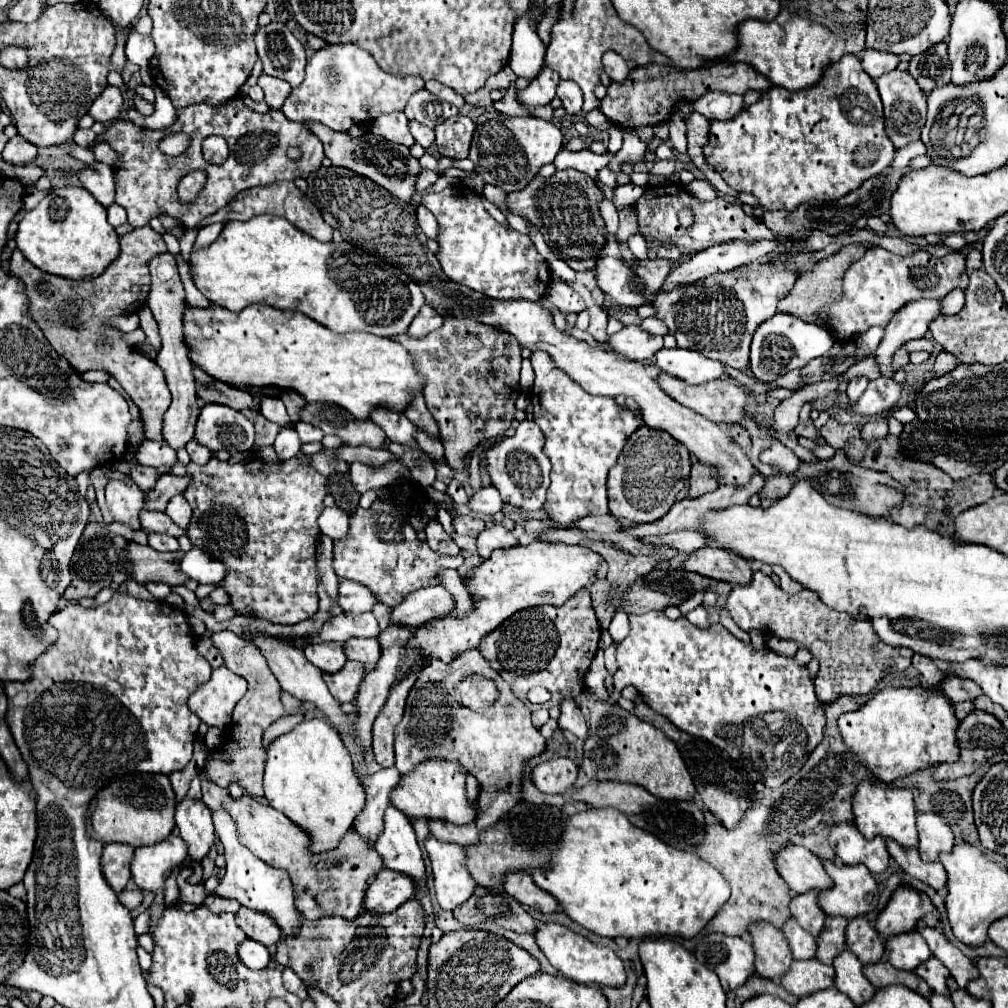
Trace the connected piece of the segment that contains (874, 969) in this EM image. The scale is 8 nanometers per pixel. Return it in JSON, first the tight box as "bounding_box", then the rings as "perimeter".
{"bounding_box":[862,962,930,998],"perimeter":[[[874,962],[874,964],[864,964],[862,966],[864,976],[870,980],[872,986],[882,988],[882,986],[890,986],[890,984],[904,984],[910,990],[918,992],[920,996],[928,998],[930,996],[930,986],[918,978],[914,972],[906,972],[906,970],[896,970],[892,964],[888,962]]]}

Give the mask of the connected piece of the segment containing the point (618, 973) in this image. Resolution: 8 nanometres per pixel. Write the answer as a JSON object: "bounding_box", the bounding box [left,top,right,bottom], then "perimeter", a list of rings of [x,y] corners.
{"bounding_box":[534,922,626,986],"perimeter":[[[540,922],[534,938],[540,946],[540,950],[546,954],[550,964],[562,972],[566,978],[580,982],[580,984],[598,984],[598,986],[624,986],[626,972],[622,960],[606,946],[598,946],[590,942],[588,938],[572,932],[566,926],[554,924],[554,922]]]}

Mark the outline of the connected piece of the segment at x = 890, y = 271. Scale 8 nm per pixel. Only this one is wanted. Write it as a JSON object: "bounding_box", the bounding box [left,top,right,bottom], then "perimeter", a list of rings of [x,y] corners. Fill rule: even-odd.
{"bounding_box":[822,248,968,340],"perimeter":[[[870,248],[866,254],[850,266],[850,270],[844,276],[844,296],[838,304],[828,306],[822,314],[826,318],[826,324],[832,326],[838,340],[850,340],[858,332],[866,332],[872,326],[886,326],[892,316],[906,306],[908,302],[914,302],[914,298],[944,298],[954,288],[966,290],[968,286],[968,270],[966,270],[966,254],[964,252],[952,252],[944,258],[936,258],[928,252],[916,252],[912,256],[896,256],[884,248]]]}

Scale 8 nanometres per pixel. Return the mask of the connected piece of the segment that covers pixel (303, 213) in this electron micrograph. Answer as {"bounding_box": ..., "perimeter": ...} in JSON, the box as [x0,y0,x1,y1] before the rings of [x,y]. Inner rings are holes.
{"bounding_box":[200,180,332,242],"perimeter":[[[282,180],[282,182],[274,182],[270,186],[256,186],[250,188],[246,192],[240,192],[232,202],[228,202],[228,206],[220,208],[216,214],[212,214],[212,218],[204,218],[204,224],[200,226],[208,226],[214,222],[232,222],[232,220],[250,220],[258,214],[274,214],[274,216],[282,216],[288,222],[292,222],[298,230],[310,234],[312,238],[320,240],[320,242],[330,242],[332,240],[332,228],[324,222],[320,210],[316,210],[316,206],[296,188],[294,182]]]}

